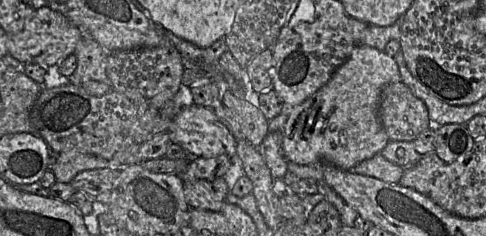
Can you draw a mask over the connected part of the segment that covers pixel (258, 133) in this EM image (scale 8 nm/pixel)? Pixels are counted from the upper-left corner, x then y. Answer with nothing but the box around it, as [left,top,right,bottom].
[222,90,269,147]

